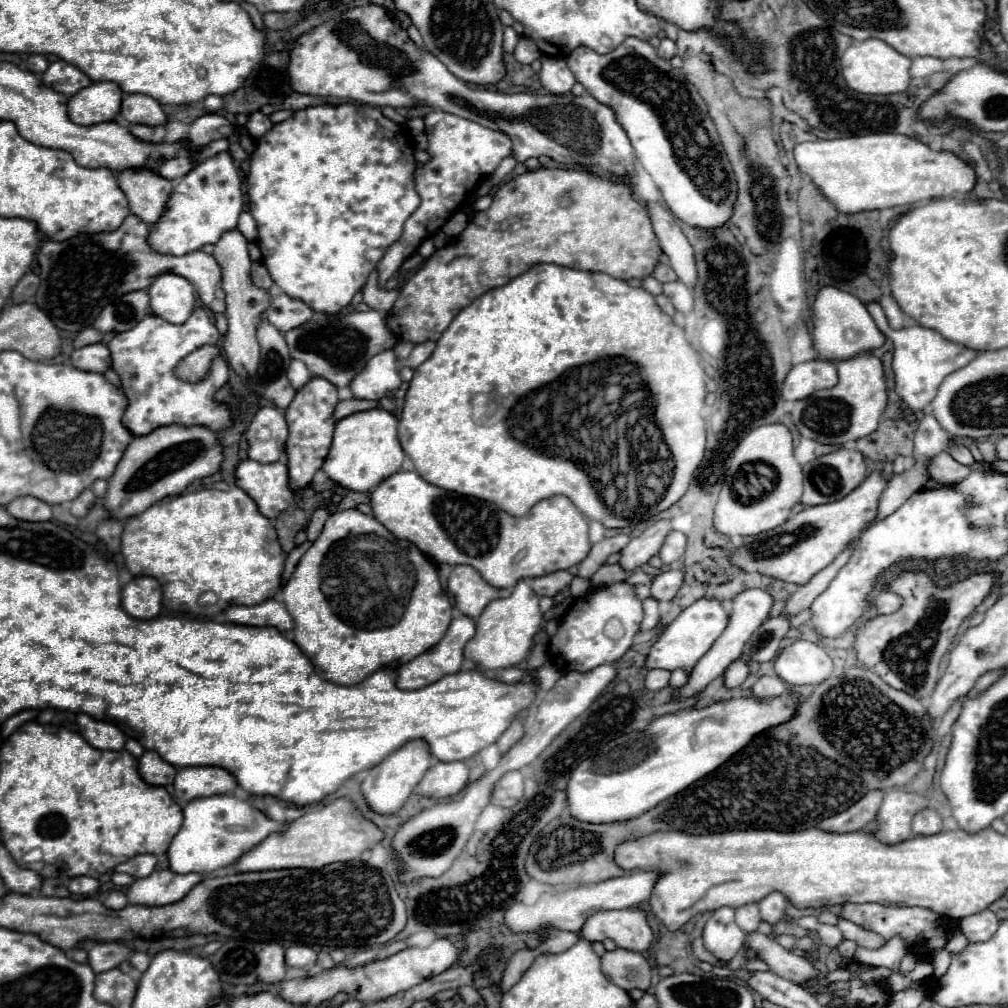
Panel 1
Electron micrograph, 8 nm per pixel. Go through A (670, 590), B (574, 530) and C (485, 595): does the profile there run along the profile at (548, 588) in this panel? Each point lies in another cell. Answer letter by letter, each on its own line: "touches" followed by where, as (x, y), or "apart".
A: apart
B: touches (547, 573)
C: apart

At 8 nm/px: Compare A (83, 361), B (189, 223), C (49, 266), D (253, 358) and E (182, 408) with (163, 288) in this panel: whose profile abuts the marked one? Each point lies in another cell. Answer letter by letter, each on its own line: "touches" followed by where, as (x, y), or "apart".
A: apart
B: apart
C: touches (177, 275)
D: apart
E: touches (170, 322)

